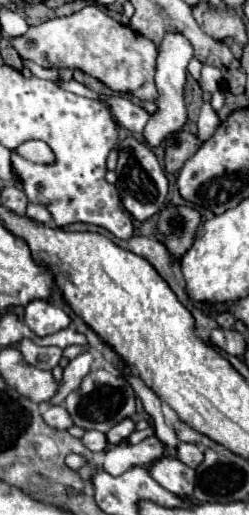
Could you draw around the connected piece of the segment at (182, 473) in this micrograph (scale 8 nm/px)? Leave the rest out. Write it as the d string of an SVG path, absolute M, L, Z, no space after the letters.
M162 457L162 459L154 461L148 467L148 473L164 489L168 489L168 491L172 491L172 493L176 493L180 497L192 497L196 473L194 473L194 469L190 469L182 461L170 459L170 457Z

